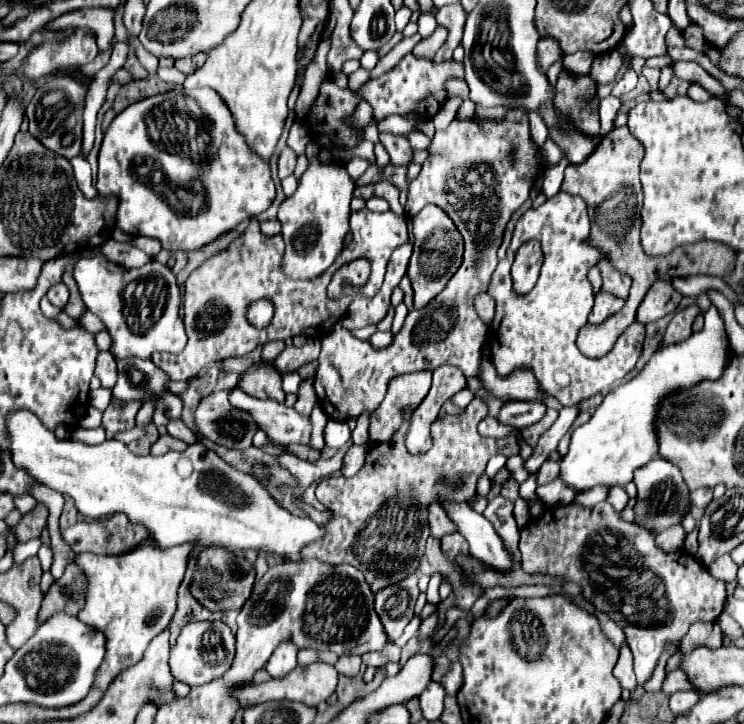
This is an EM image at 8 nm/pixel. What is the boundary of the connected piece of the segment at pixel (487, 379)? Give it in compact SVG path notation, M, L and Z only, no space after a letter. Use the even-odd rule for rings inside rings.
M482 355L480 359L480 377L478 381L484 385L484 389L498 397L498 399L512 399L512 401L544 401L550 395L544 395L544 389L540 387L540 383L536 383L536 377L532 375L532 371L524 371L524 369L516 369L506 377L496 375L496 367L492 365L492 361Z

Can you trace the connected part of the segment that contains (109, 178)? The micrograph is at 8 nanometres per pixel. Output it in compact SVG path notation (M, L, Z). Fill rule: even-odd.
M204 87L176 93L136 101L114 117L100 147L96 189L104 197L118 197L116 227L124 233L154 237L170 253L190 253L210 245L252 215L266 211L274 201L276 189L268 163L246 145L234 127L230 109L216 91ZM164 149L172 149L172 153ZM192 149L196 149L196 157ZM148 159L154 161L154 169L164 173L166 183L184 181L192 193L194 185L200 183L204 193L200 209L180 211L172 207L166 195L156 193L150 175L146 175L150 171L142 171Z

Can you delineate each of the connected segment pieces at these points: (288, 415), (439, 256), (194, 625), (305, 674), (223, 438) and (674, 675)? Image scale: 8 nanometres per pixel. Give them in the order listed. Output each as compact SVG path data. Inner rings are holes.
M234 389L230 393L230 403L238 409L248 411L254 417L254 421L260 425L260 429L264 429L274 443L310 445L310 437L312 437L310 415L302 415L294 407L286 407L270 399L268 401L254 399L240 389Z
M426 205L418 215L412 217L412 233L414 233L414 253L408 263L408 277L414 289L414 309L426 307L448 283L448 279L458 271L464 253L464 239L452 219L444 213L444 209Z
M190 621L182 627L176 645L170 651L172 675L190 687L204 685L216 677L222 677L224 671L228 671L228 667L232 665L236 649L234 641L234 633L222 621Z
M316 661L316 663L306 665L306 667L296 667L296 671L292 671L290 675L286 675L282 679L270 679L270 681L262 683L262 685L248 683L246 687L240 687L236 691L236 697L240 699L240 703L244 707L264 703L264 701L302 701L306 705L316 707L318 703L326 701L336 691L336 685L338 685L338 671L328 663Z
M228 389L216 391L202 399L194 413L194 421L204 437L228 449L250 447L252 437L258 431L250 415L244 415L244 411L236 411L228 403Z
M676 669L676 671L670 671L670 673L666 675L666 679L664 679L664 687L662 687L662 691L664 691L666 695L672 695L672 693L676 693L676 691L688 691L688 689L698 691L692 683L688 683L684 671Z

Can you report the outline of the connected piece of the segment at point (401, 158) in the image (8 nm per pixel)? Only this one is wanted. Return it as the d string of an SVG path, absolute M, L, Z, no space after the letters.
M380 133L380 141L386 147L386 151L390 153L392 165L404 165L406 167L412 163L412 147L410 147L408 137Z

